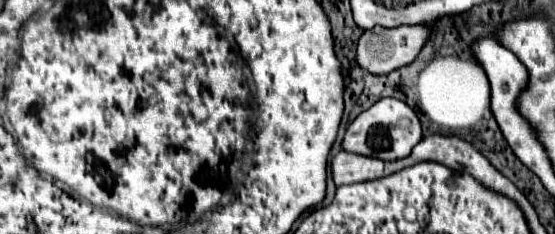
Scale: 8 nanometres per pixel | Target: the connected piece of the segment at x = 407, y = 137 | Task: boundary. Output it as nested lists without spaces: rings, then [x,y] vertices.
[[[382,98],[372,108],[358,114],[358,118],[348,126],[342,140],[342,150],[392,162],[408,156],[420,140],[422,140],[422,128],[414,110],[396,98]]]

